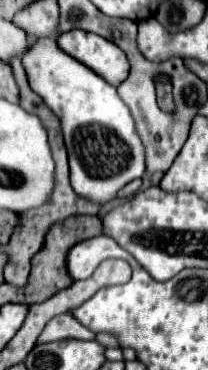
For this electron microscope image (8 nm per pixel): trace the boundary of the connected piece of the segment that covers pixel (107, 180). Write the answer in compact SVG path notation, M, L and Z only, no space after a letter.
M52 37L38 39L22 57L22 65L28 73L30 87L48 103L62 123L70 159L70 183L80 197L104 205L114 199L120 187L144 175L144 143L140 141L134 117L128 105L120 99L116 87L66 55Z

